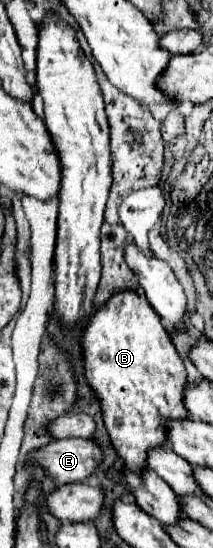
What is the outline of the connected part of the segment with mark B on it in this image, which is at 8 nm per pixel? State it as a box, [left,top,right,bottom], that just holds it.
[80,290,188,474]

